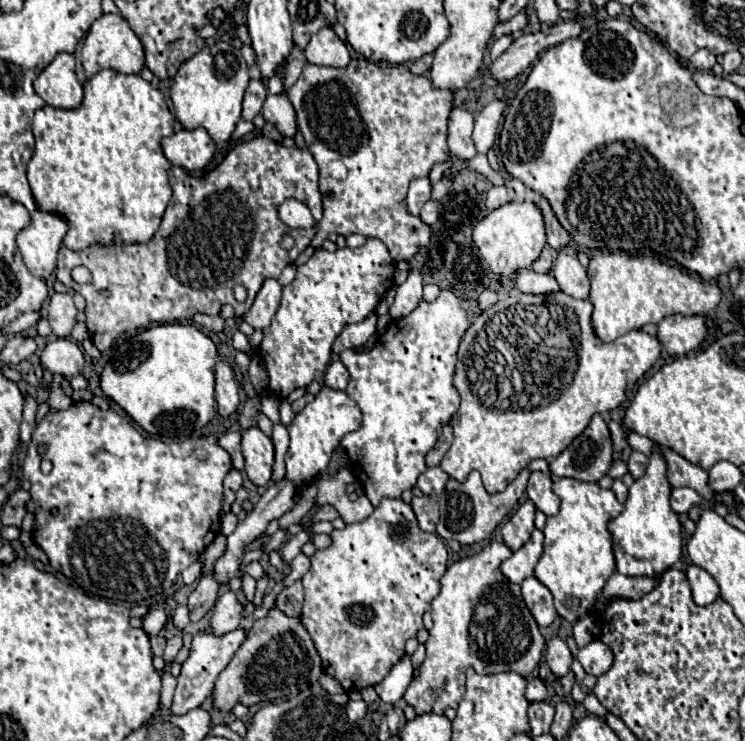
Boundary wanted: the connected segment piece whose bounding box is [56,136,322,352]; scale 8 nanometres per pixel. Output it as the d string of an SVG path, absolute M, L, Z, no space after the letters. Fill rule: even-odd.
M258 136L250 142L242 142L236 148L232 148L216 170L200 178L188 174L184 168L172 168L168 172L168 178L170 178L170 186L174 194L162 216L160 228L156 230L150 242L122 244L122 246L108 246L108 248L90 246L80 252L74 252L62 246L58 252L56 278L67 288L72 288L84 296L88 334L100 352L108 350L112 342L128 330L148 328L152 324L192 320L196 312L218 314L222 304L232 304L236 318L244 318L244 314L250 310L254 302L256 292L262 286L262 272L264 272L264 280L278 278L284 266L292 264L298 258L298 254L312 242L314 234L318 232L318 226L288 228L278 218L278 208L288 198L304 202L310 208L316 224L322 218L322 200L320 200L320 190L318 190L318 164L306 148L304 150L296 146L286 148L270 138ZM284 232L290 232L296 238L296 246L292 250L284 250L280 246ZM74 266L86 266L92 272L92 284L76 283L71 277ZM236 284L242 284L248 292L248 298L244 304L238 304L234 300L232 288ZM102 288L110 290L108 298L98 294L98 290Z

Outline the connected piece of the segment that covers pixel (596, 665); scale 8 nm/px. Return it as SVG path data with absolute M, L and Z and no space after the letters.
M592 640L588 646L578 650L576 660L580 660L580 664L584 666L584 670L588 674L602 676L604 672L610 670L610 666L614 662L614 654L612 654L610 646L604 644L602 640Z

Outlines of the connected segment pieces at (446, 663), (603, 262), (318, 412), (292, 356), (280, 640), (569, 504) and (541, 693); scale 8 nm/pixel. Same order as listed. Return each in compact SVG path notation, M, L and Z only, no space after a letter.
M490 542L482 548L482 552L454 562L442 576L440 594L432 602L434 628L430 630L430 638L426 642L426 658L418 668L418 678L410 682L404 694L406 704L410 704L418 716L430 712L444 714L446 708L456 708L464 696L464 676L468 668L474 668L478 674L500 674L512 670L526 678L538 666L546 640L522 600L520 586L510 584L500 572L500 564L510 556L512 550L506 544Z
M598 252L590 258L590 302L594 306L590 322L594 334L602 342L612 342L618 336L638 330L644 324L658 324L672 314L704 316L720 302L720 288L704 282L678 266L668 266L656 256L630 256L626 252Z
M322 388L312 402L306 404L302 412L288 424L290 432L290 448L286 452L286 478L294 482L298 488L306 486L310 480L316 480L322 470L326 470L332 452L340 444L342 436L360 428L362 412L354 400L348 398L344 390Z
M368 238L368 242L366 242L364 246L360 246L360 248L348 248L348 246L346 246L346 248L338 248L336 252L328 252L328 250L324 250L324 248L316 248L316 252L312 254L312 258L310 258L306 264L298 266L296 278L294 278L288 286L282 288L282 300L280 300L280 306L278 306L274 318L272 318L272 324L262 330L262 332L264 332L264 340L262 340L262 344L260 344L260 354L262 354L262 358L264 358L264 364L266 364L266 370L268 370L268 376L270 376L272 396L278 398L278 400L282 400L282 398L286 398L292 390L302 388L302 386L308 386L312 380L322 380L322 378L324 378L324 372L326 372L326 366L328 366L328 362L330 362L330 350L332 350L334 338L342 332L342 328L344 328L346 324L362 322L370 312L376 310L376 306L378 306L378 302L380 302L380 296L386 292L384 282L390 280L390 284L392 284L392 278L394 278L394 260L392 260L388 248L386 248L380 240L376 240L376 238Z
M272 604L268 614L254 622L248 638L238 648L232 662L216 678L212 704L222 712L230 712L234 704L252 706L268 700L288 700L318 684L320 676L322 662L306 628L302 628L298 618L286 616L276 608L276 604Z
M554 478L552 488L560 498L560 512L546 520L544 552L534 568L534 576L552 592L556 612L564 620L576 622L586 616L606 580L616 570L608 522L616 518L624 506L616 500L612 490L604 490L598 484Z
M532 678L526 688L526 700L528 702L542 702L548 698L548 690L540 678Z

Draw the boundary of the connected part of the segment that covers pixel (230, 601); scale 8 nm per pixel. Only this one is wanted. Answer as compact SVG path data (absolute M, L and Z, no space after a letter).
M226 590L216 602L216 608L214 608L214 614L210 620L210 628L214 628L214 632L218 632L218 636L222 632L230 632L240 626L242 612L244 612L244 606L238 602L236 594L232 590Z

